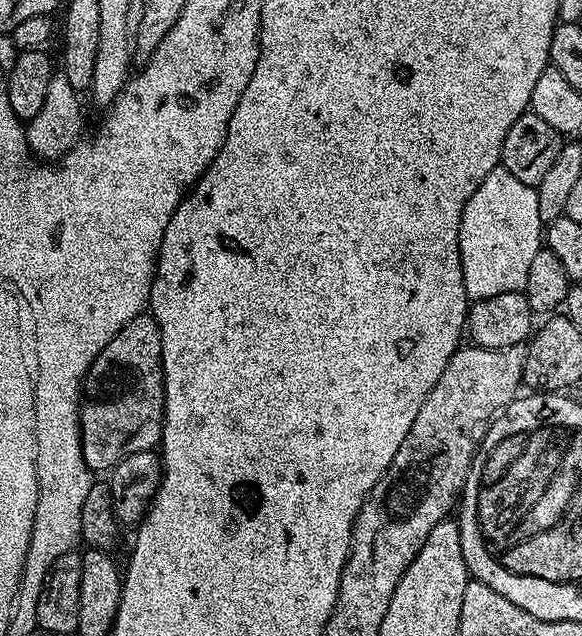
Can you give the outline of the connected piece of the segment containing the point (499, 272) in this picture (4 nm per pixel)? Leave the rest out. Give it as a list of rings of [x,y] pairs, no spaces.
[[[497,166],[482,178],[482,186],[470,194],[466,210],[462,214],[460,227],[460,257],[462,258],[462,278],[466,282],[469,301],[494,298],[494,294],[523,292],[526,274],[530,271],[530,261],[542,247],[542,221],[538,214],[538,194],[535,187],[526,182],[518,182],[510,170]]]

